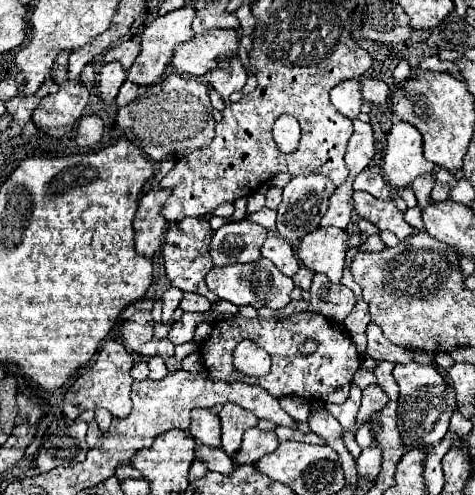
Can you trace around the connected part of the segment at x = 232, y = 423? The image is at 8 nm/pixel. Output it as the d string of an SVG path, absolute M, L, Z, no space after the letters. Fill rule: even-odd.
M227 403L221 411L221 427L223 427L223 451L235 459L237 451L241 449L241 441L243 441L243 433L249 427L257 425L257 417L251 415L249 411L243 411L241 407L235 407L233 403Z

